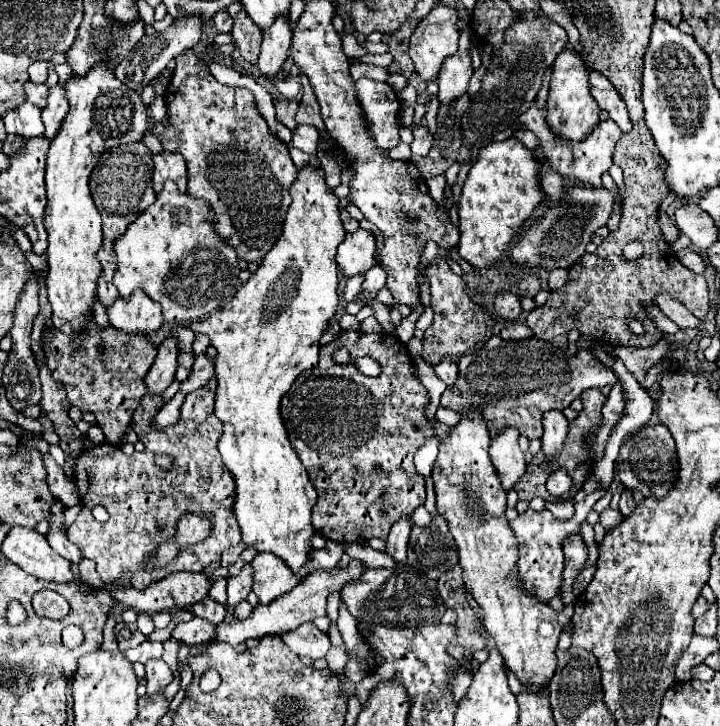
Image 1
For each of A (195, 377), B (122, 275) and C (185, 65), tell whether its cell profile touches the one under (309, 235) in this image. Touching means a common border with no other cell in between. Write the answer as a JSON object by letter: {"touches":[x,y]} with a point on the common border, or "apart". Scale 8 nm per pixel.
{"A":{"touches":[213,368]},"B":{"touches":[217,309]},"C":{"touches":[283,219]}}

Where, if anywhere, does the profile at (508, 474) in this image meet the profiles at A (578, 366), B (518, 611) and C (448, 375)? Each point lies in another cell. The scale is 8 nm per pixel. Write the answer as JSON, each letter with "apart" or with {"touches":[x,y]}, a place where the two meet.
{"A":{"touches":[506,426]},"B":{"touches":[489,456]},"C":"apart"}

